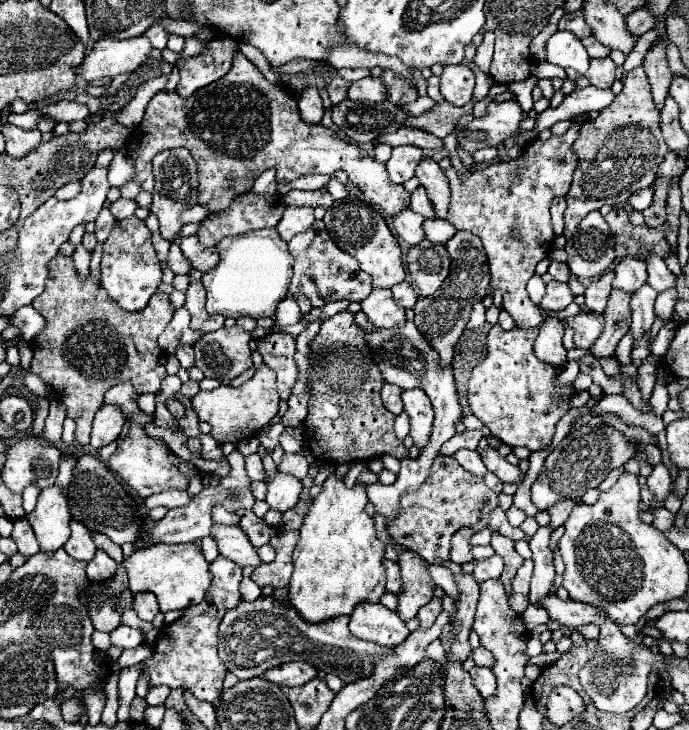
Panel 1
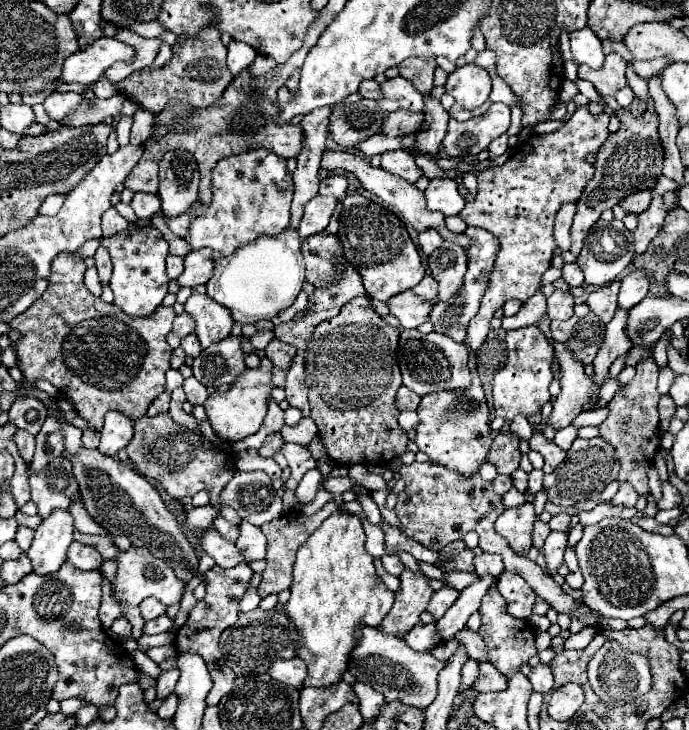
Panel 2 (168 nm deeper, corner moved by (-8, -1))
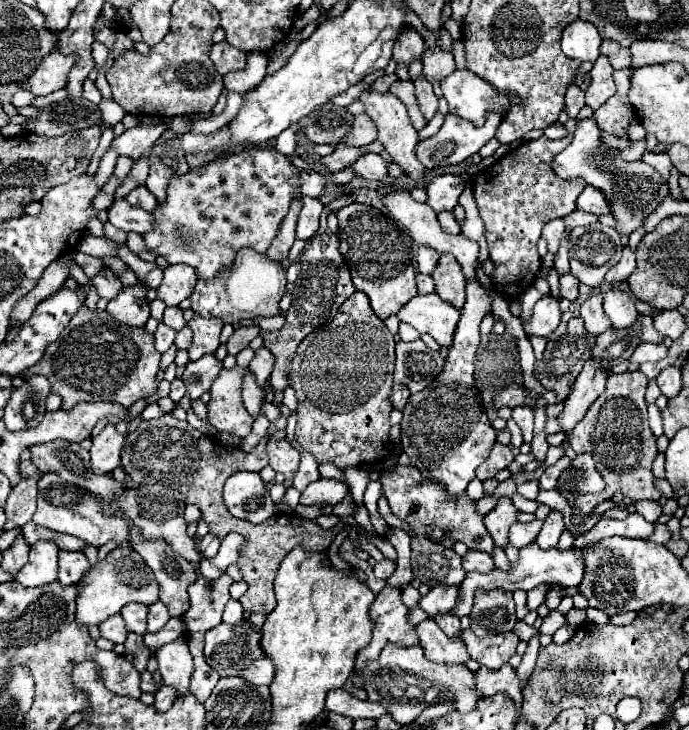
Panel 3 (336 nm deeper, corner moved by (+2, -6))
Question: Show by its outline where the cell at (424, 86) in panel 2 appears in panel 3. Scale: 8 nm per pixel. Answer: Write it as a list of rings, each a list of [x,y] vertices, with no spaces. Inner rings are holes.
[[[410,27],[410,31],[402,31],[402,39],[394,45],[394,61],[410,65],[414,59],[420,59],[424,53],[424,39],[422,35]]]

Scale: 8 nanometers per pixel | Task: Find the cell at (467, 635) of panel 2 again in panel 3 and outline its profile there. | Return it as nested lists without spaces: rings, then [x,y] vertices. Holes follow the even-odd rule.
[[[442,613],[442,615],[436,615],[434,621],[438,623],[438,627],[448,635],[448,637],[456,637],[460,633],[460,619],[454,617],[454,613]]]

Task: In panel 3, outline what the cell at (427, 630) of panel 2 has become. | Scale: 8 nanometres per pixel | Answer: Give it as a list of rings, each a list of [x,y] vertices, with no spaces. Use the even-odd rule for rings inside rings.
[[[432,619],[418,623],[416,631],[420,637],[420,645],[424,649],[424,655],[430,661],[444,663],[444,665],[464,665],[466,661],[470,661],[470,653],[466,651],[462,637],[450,639]]]

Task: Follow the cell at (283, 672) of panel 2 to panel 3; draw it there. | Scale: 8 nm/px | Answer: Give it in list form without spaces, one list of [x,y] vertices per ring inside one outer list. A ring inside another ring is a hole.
[[[258,659],[254,663],[250,663],[250,667],[246,667],[242,671],[242,679],[252,683],[252,685],[270,685],[274,679],[274,665],[270,659]]]

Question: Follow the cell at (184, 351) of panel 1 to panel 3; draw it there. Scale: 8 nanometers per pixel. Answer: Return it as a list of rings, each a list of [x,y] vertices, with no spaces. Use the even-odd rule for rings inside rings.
[[[186,325],[184,329],[180,329],[180,331],[178,331],[174,345],[176,345],[176,349],[188,349],[188,347],[190,347],[190,343],[192,343],[192,331],[190,331],[190,327]]]

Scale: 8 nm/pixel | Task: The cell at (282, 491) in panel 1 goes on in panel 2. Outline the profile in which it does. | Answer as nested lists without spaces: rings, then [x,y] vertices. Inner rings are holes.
[[[310,470],[308,474],[304,474],[304,478],[300,480],[298,488],[294,490],[294,496],[296,496],[296,500],[300,504],[308,504],[314,498],[316,488],[320,484],[320,478],[322,478],[322,474],[318,470]]]

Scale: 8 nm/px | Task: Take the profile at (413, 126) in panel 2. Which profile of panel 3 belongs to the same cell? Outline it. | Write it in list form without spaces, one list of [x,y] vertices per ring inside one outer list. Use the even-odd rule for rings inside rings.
[[[360,113],[354,117],[354,127],[346,139],[342,139],[342,145],[346,147],[364,147],[376,139],[376,127],[372,119],[366,113]]]

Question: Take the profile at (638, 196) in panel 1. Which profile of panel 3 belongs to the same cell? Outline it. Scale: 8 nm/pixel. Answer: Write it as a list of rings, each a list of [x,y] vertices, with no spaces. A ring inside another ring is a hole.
[[[586,187],[580,197],[578,197],[578,209],[586,211],[586,213],[594,213],[594,215],[606,215],[610,213],[610,205],[606,201],[606,197],[594,189],[594,187]]]

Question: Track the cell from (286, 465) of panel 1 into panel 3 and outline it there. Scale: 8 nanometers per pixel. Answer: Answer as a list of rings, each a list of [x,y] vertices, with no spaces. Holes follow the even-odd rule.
[[[270,439],[266,445],[266,453],[268,453],[268,465],[282,473],[286,479],[294,479],[298,465],[300,465],[300,453],[286,441],[278,441],[278,439]]]

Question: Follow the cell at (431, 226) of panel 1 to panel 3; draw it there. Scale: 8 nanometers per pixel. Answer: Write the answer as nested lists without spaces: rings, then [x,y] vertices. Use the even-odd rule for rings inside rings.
[[[442,211],[442,213],[438,213],[438,221],[440,221],[440,225],[442,225],[442,229],[444,229],[446,233],[454,233],[454,235],[460,233],[460,223],[456,221],[456,217],[454,217],[452,211]]]

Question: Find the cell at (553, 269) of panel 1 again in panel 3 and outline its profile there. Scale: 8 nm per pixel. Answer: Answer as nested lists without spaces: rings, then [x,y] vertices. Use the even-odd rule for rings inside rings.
[[[566,273],[560,277],[560,297],[566,297],[570,301],[574,301],[578,297],[578,279],[574,279],[574,275]]]

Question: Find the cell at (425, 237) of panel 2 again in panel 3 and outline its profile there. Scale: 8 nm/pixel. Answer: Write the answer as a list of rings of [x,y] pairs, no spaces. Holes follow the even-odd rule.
[[[420,247],[420,251],[418,251],[418,271],[420,273],[426,273],[426,275],[432,275],[432,271],[434,271],[434,267],[436,267],[436,263],[438,263],[438,253],[436,251],[432,251],[430,247]]]

